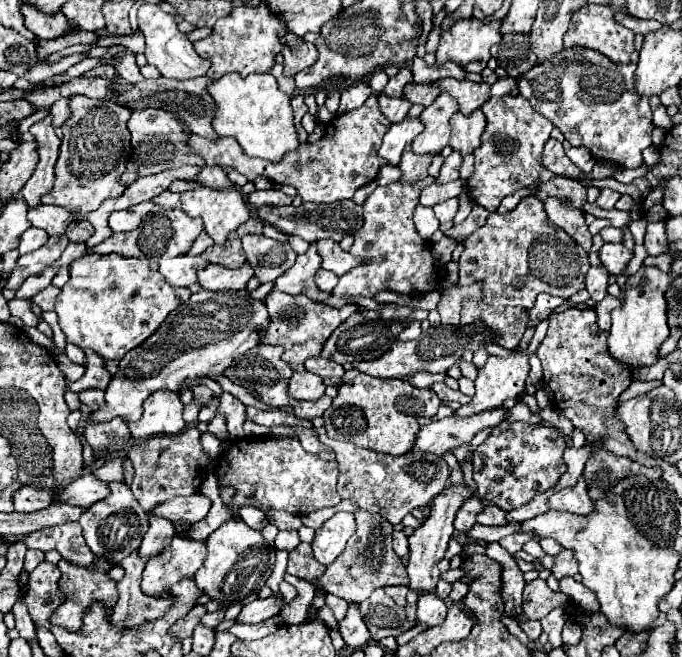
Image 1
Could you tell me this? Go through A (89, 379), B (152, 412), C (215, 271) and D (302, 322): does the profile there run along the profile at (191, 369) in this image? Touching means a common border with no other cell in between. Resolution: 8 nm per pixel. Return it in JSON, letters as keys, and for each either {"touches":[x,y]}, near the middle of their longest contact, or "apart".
{"A":{"touches":[108,384]},"B":{"touches":[147,398]},"C":{"touches":[224,290]},"D":{"touches":[268,319]}}

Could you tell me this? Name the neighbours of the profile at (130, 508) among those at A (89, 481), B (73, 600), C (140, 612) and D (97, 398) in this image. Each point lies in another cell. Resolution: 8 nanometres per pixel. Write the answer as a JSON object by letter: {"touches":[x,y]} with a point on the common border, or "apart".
{"A":{"touches":[101,499]},"B":{"touches":[106,559]},"C":{"touches":[127,555]},"D":"apart"}

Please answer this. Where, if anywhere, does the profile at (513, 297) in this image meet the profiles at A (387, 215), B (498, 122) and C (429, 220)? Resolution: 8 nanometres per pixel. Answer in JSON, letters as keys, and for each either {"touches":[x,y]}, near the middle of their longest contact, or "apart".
{"A":{"touches":[470,299]},"B":{"touches":[538,197]},"C":"apart"}

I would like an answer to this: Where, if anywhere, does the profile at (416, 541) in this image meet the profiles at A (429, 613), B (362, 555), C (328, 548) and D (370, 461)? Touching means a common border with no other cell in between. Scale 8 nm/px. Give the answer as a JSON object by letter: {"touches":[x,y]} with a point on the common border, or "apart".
{"A":{"touches":[427,592]},"B":{"touches":[407,576]},"C":"apart","D":{"touches":[439,493]}}

